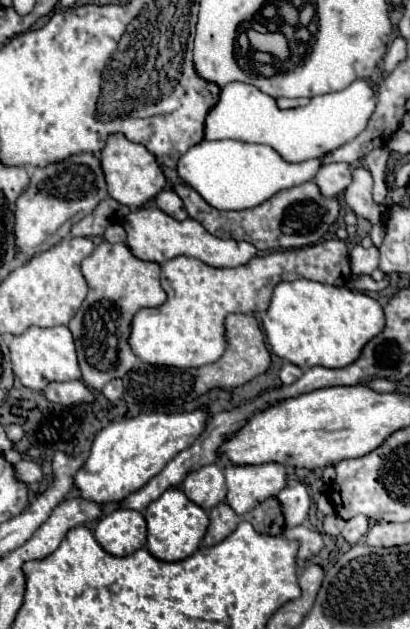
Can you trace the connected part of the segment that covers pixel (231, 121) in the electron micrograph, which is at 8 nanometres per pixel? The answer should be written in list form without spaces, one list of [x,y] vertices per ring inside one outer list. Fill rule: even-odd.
[[[357,80],[341,92],[315,96],[307,106],[289,110],[281,110],[269,94],[263,94],[251,84],[231,82],[229,86],[221,88],[221,98],[205,120],[205,126],[209,130],[205,132],[205,140],[231,138],[241,142],[267,144],[273,146],[273,150],[277,150],[287,162],[305,162],[309,158],[323,158],[325,154],[359,136],[365,130],[375,106],[377,96],[365,80]],[[227,126],[229,132],[219,132]]]

